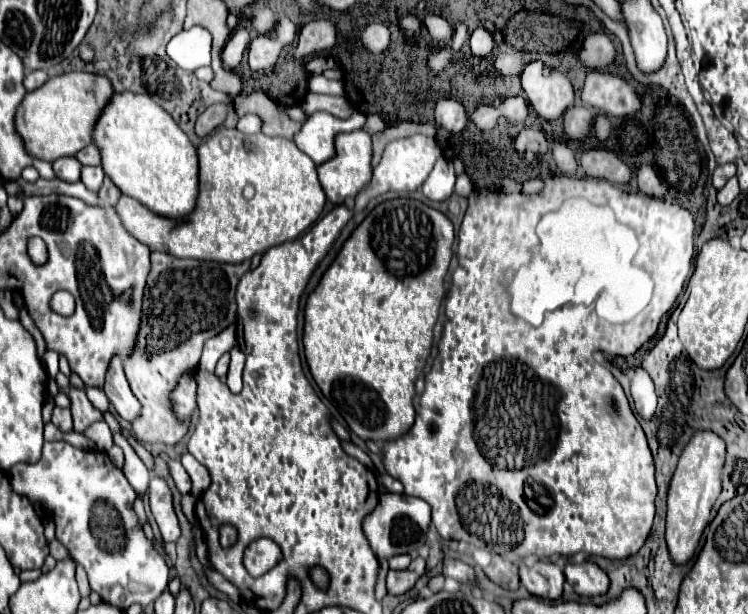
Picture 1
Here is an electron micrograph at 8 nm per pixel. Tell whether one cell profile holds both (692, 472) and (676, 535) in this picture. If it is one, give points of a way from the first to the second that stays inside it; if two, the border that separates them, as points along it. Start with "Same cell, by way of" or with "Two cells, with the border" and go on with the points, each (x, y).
Same cell, by way of (674, 528)

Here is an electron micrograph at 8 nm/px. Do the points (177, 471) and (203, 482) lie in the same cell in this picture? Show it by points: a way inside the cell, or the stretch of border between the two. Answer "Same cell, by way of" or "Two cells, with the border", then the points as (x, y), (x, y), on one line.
Two cells, with the border (180, 460), (181, 465), (183, 465), (185, 471), (187, 471), (189, 477), (191, 478), (192, 494)

